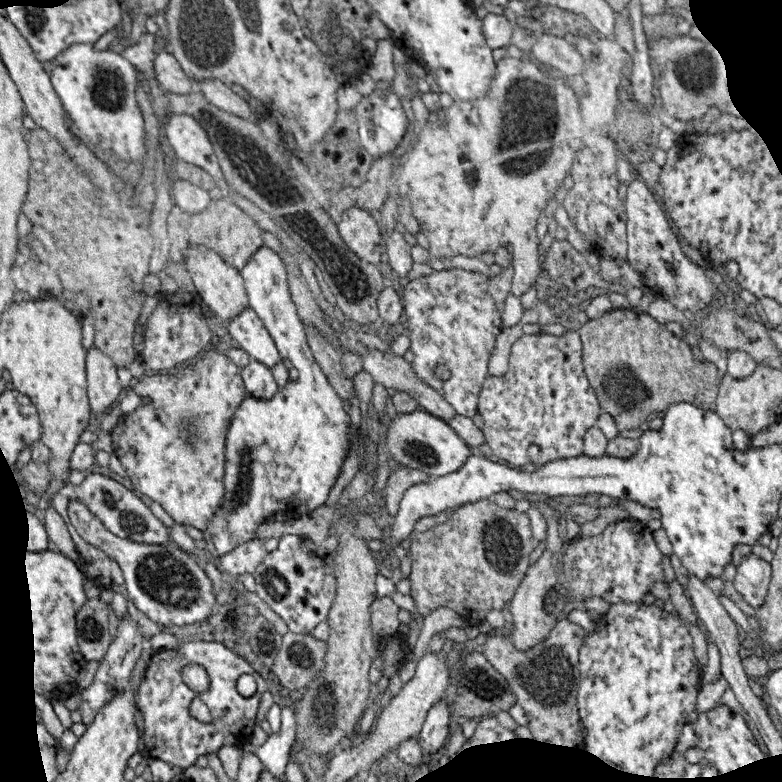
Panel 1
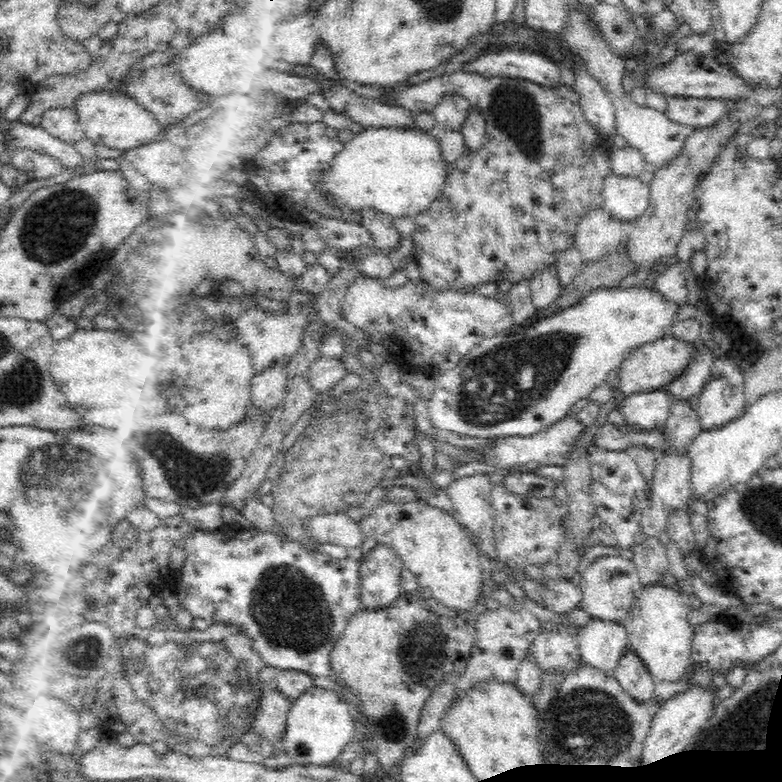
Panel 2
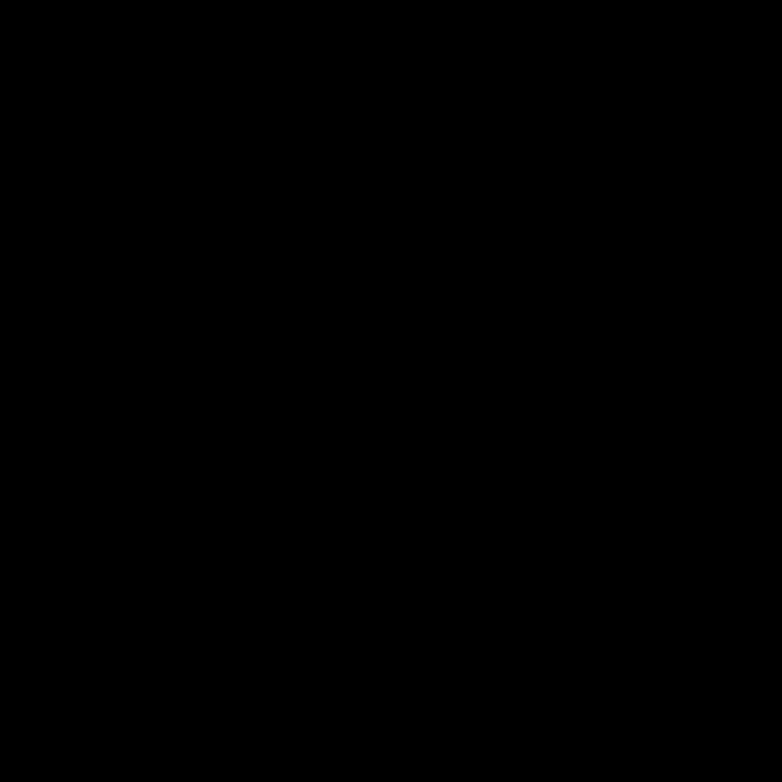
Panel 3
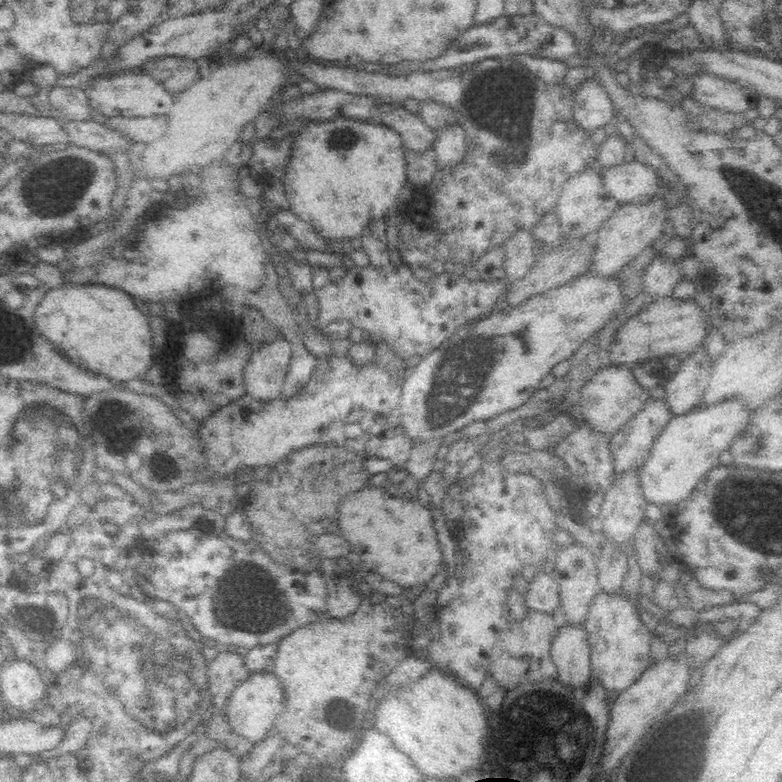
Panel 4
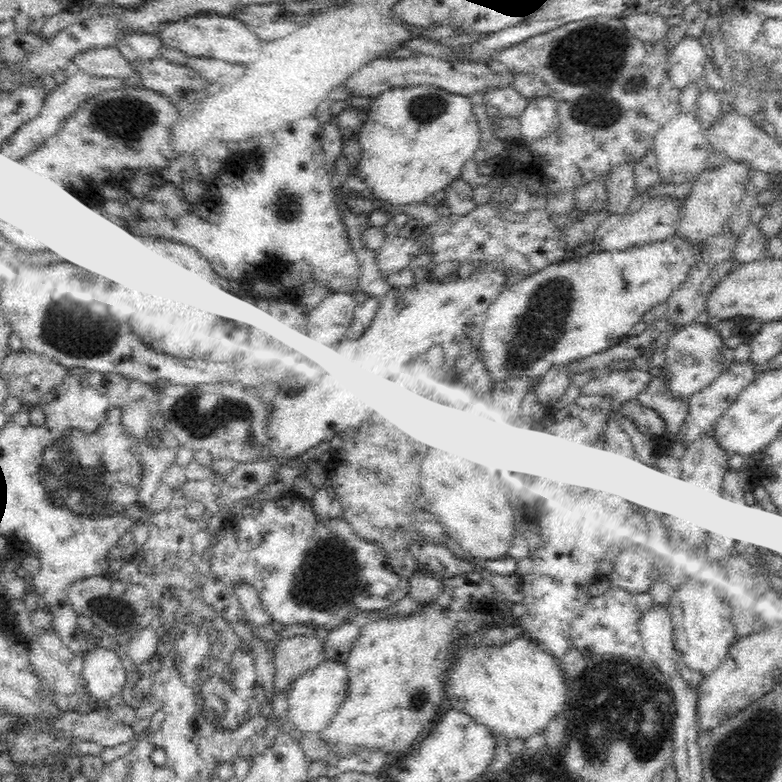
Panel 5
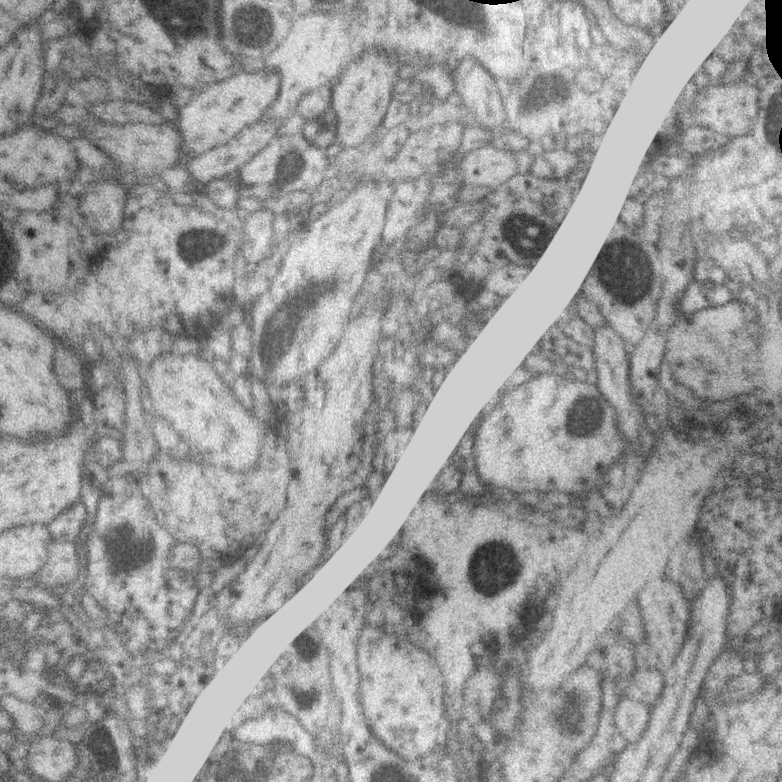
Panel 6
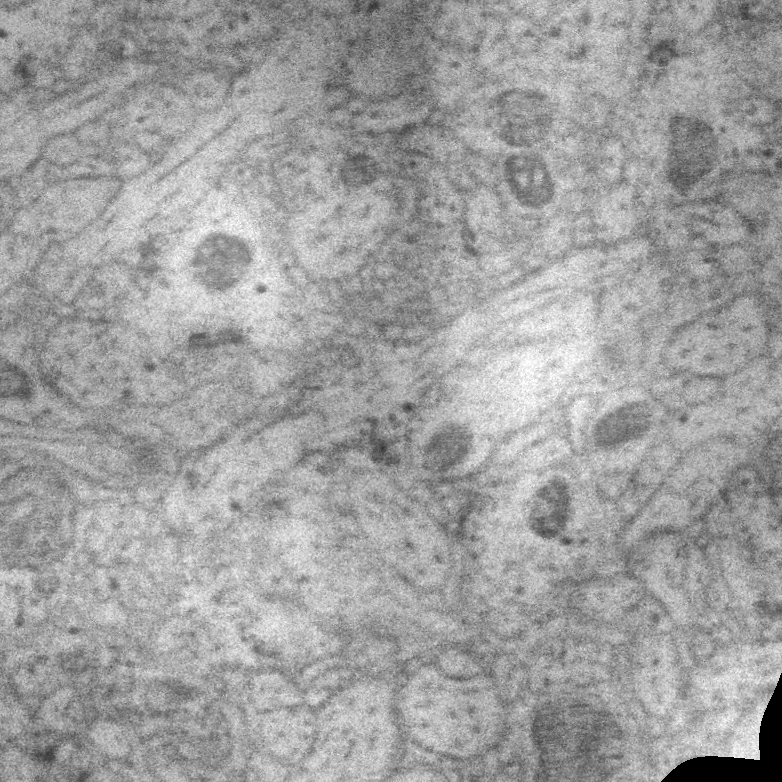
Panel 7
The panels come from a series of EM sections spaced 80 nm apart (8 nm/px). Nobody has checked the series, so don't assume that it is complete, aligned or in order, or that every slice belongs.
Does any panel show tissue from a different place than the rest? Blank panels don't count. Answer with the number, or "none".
1

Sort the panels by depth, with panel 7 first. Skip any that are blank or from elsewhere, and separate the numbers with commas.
7, 6, 5, 4, 2

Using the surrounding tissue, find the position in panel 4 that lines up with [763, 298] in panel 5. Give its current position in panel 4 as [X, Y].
[675, 335]

